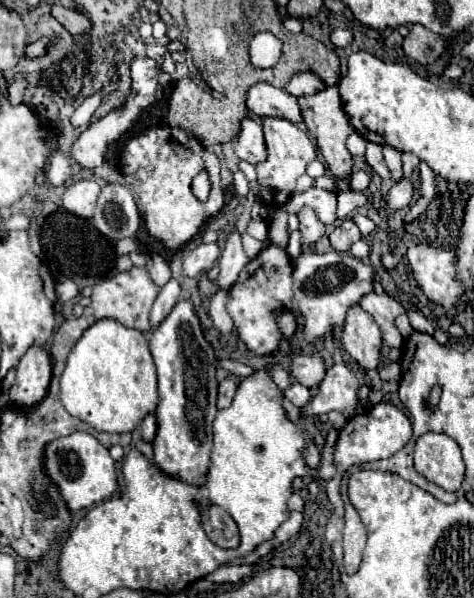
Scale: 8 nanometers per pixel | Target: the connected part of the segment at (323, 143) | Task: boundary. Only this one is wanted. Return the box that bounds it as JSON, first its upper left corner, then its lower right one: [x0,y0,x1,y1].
[299,88,355,194]

